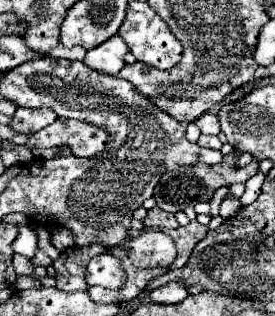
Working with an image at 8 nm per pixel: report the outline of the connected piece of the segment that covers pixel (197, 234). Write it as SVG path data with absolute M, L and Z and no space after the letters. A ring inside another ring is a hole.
M191 221L187 227L179 227L179 229L171 231L171 239L175 241L175 247L179 253L179 259L175 261L173 269L179 269L189 261L193 247L207 235L207 231L209 229L197 221Z

